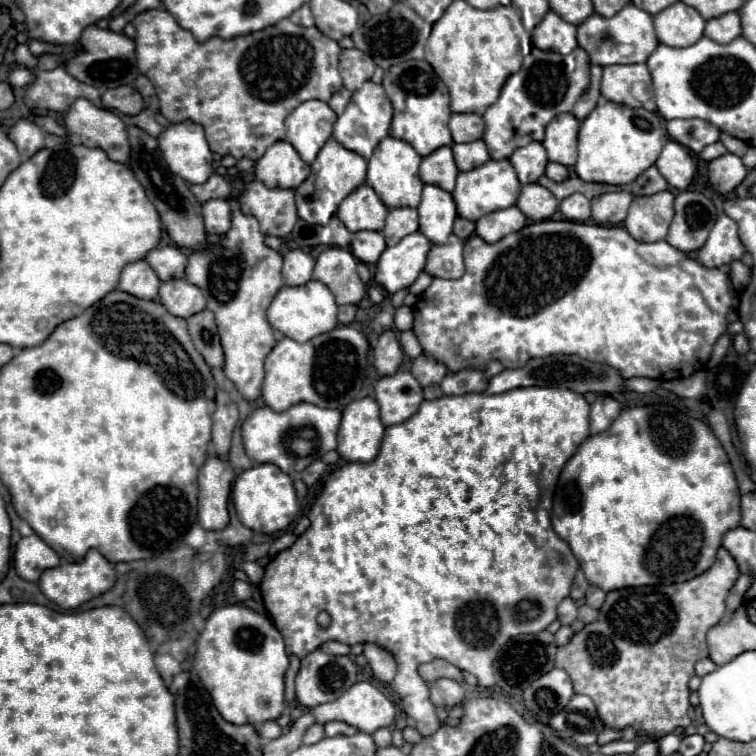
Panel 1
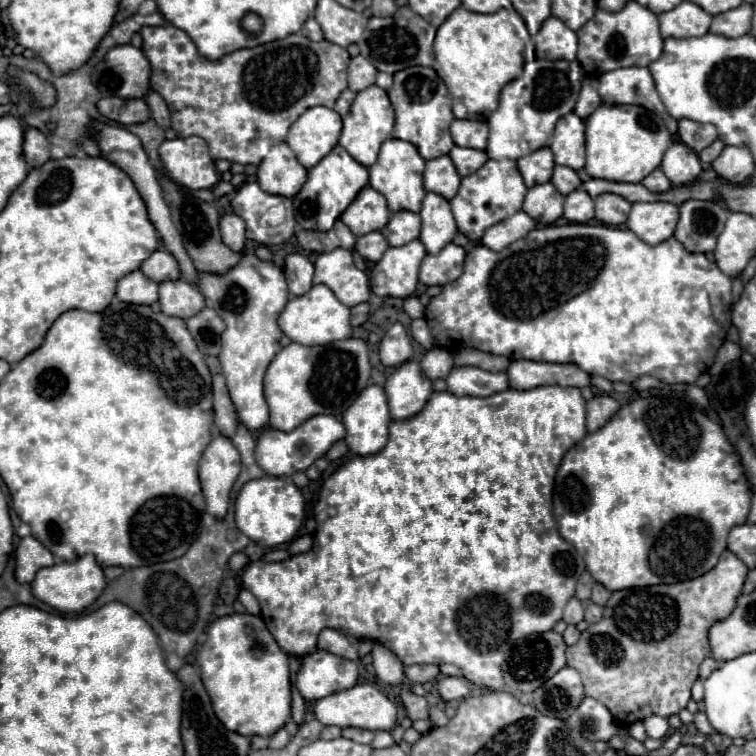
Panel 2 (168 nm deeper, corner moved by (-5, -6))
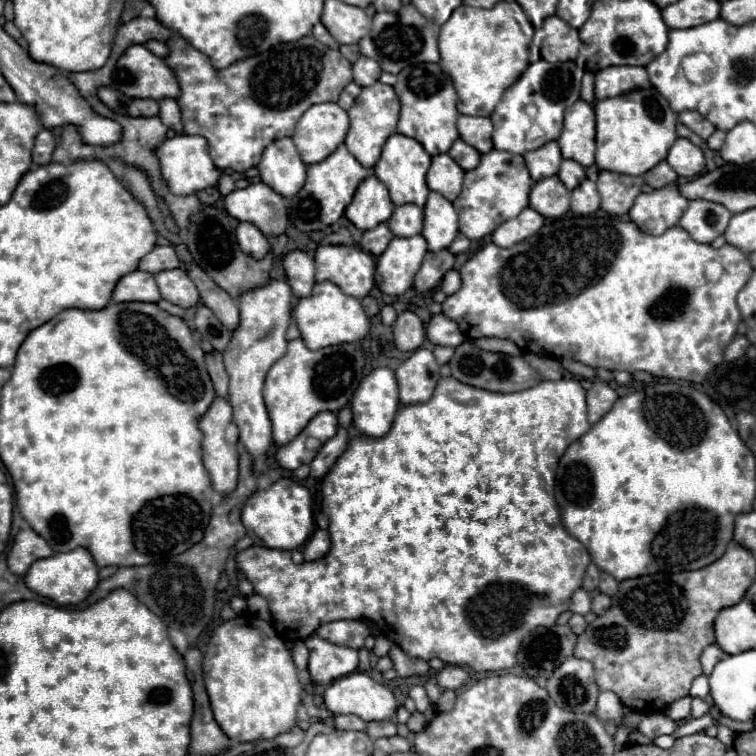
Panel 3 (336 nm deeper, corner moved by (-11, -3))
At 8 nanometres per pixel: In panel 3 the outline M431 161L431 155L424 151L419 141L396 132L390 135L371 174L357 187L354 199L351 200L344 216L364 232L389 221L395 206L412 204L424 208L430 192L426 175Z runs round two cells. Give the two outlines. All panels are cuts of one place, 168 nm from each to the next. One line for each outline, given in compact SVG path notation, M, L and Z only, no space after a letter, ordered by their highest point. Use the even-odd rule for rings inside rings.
M395 132L383 145L381 156L373 166L371 173L375 174L375 178L384 184L389 191L391 202L396 206L412 204L424 208L430 192L426 175L431 161L431 155L424 151L419 141Z
M371 173L357 187L354 199L351 200L344 216L364 232L389 221L395 206L384 184Z

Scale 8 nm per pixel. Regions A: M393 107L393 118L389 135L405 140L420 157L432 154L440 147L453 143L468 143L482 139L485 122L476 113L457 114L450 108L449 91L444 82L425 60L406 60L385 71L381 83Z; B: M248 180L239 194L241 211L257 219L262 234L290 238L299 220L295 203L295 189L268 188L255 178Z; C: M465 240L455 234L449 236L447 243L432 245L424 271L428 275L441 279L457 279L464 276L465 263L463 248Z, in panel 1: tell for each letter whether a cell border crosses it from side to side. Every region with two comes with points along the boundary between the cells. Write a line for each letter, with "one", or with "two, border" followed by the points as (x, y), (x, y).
A: two, border (452, 112), (447, 121), (447, 126), (453, 142)
B: one
C: one

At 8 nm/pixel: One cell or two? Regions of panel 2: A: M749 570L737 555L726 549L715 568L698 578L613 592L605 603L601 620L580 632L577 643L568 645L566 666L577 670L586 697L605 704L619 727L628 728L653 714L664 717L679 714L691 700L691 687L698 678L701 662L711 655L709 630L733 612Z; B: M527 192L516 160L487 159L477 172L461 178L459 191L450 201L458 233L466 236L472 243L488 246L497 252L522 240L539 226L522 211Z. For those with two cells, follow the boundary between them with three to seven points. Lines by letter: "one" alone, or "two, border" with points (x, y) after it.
A: one
B: two, border (521, 211), (516, 211), (511, 216), (491, 225), (479, 238), (479, 242)

